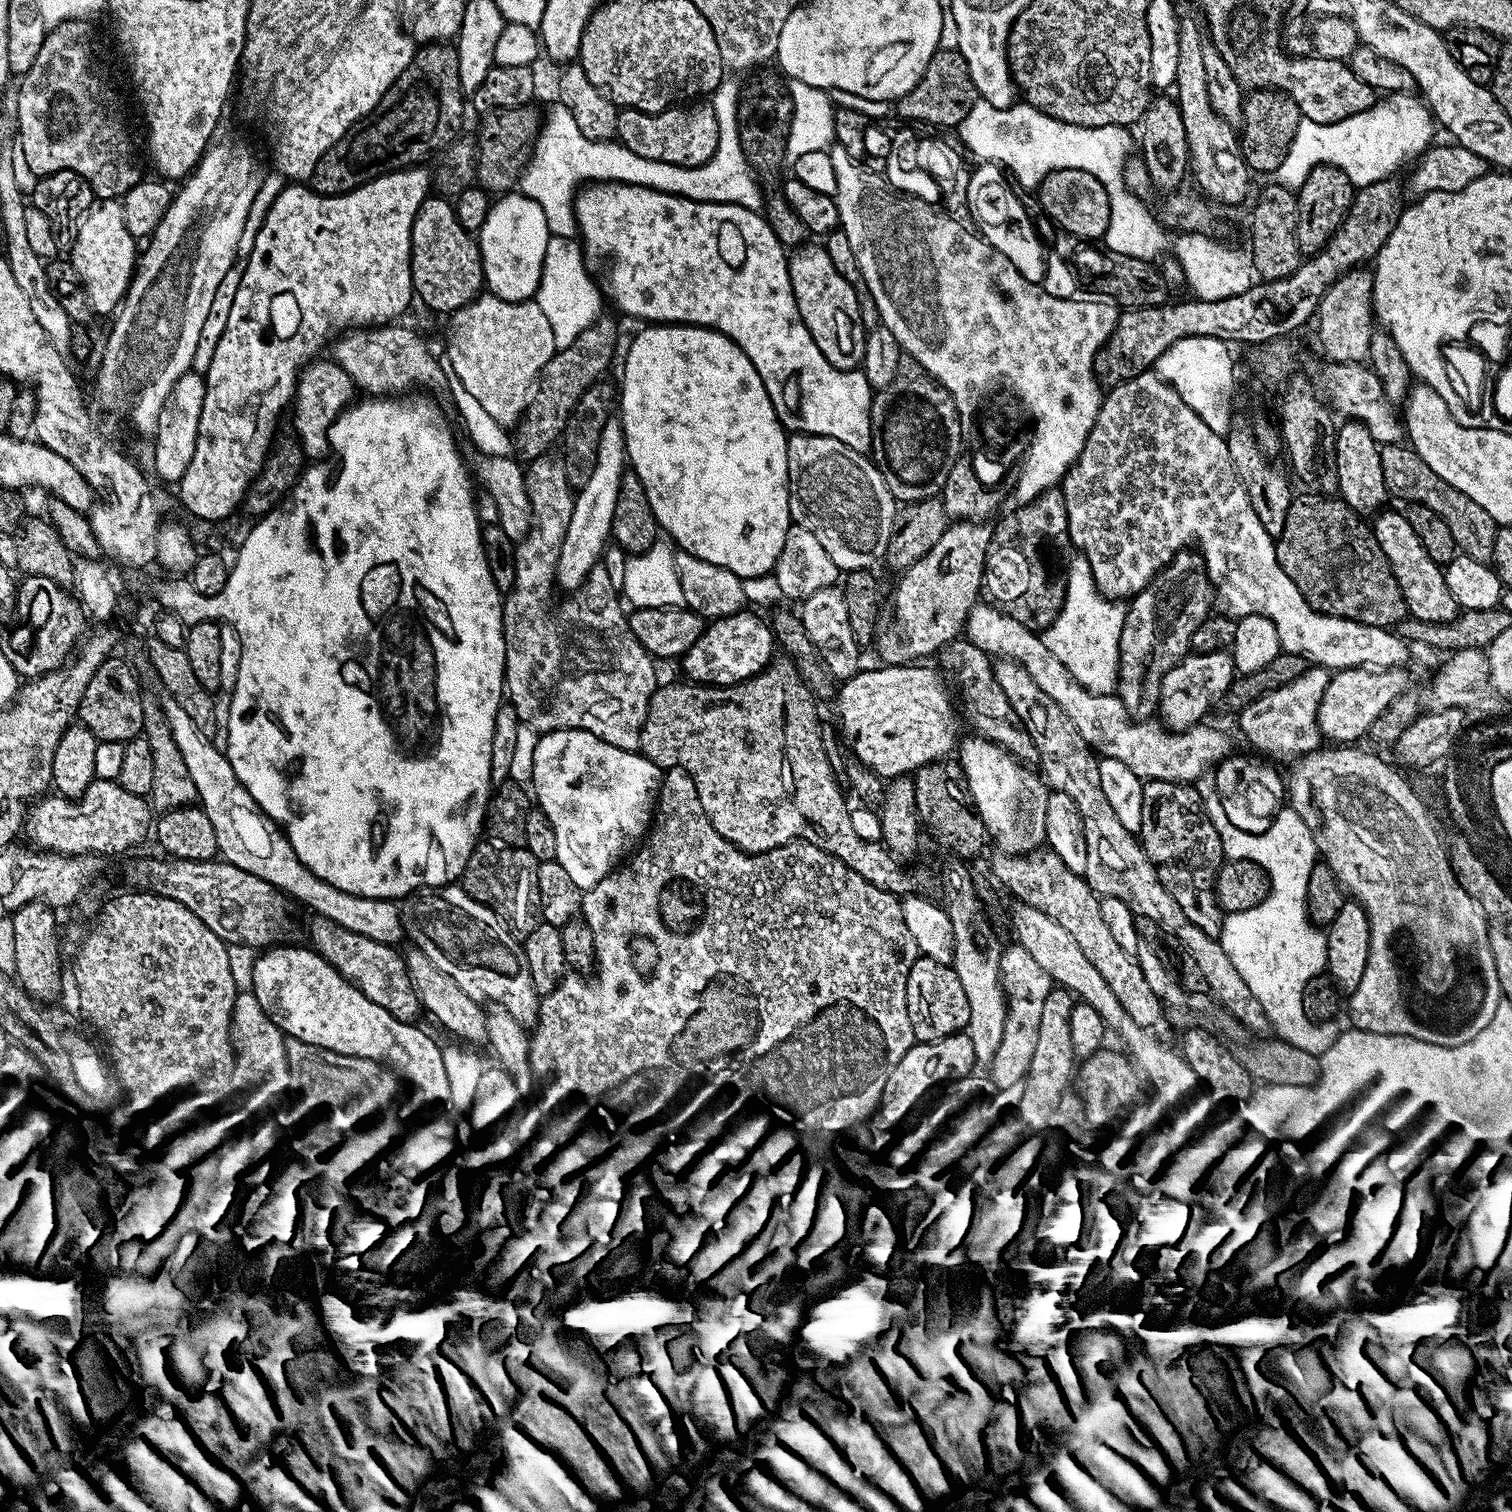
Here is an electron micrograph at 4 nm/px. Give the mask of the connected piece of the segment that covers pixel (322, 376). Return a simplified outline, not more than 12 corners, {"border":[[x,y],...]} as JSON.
{"border":[[331,358],[296,382],[294,435],[312,462],[329,455],[328,428],[352,380]]}

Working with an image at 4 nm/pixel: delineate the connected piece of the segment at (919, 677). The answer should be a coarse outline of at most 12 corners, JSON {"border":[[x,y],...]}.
{"border":[[893,664],[839,685],[851,755],[881,778],[957,747],[932,668]]}

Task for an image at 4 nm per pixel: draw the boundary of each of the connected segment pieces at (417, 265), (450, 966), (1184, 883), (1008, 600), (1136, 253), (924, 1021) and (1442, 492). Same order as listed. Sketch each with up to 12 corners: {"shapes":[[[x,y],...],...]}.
{"shapes":[[[451,199],[412,223],[412,290],[451,314],[485,287],[477,237]],[[449,882],[403,897],[407,939],[466,994],[537,1023],[523,943]],[[1147,781],[1138,839],[1198,930],[1219,937],[1226,857],[1191,783]],[[1063,487],[995,521],[987,599],[1040,634],[1066,598]],[[977,99],[958,129],[977,161],[1039,189],[1063,168],[1110,198],[1110,252],[1152,262],[1169,233],[1124,181],[1127,127],[1068,125]],[[917,955],[906,982],[912,1035],[929,1044],[970,1022],[952,964]],[[1407,443],[1383,445],[1389,493],[1430,506],[1488,564],[1498,525]]]}

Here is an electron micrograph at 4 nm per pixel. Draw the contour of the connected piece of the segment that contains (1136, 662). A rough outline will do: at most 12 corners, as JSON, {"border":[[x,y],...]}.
{"border":[[1179,552],[1131,597],[1118,695],[1157,715],[1162,678],[1214,608],[1203,556]]}

